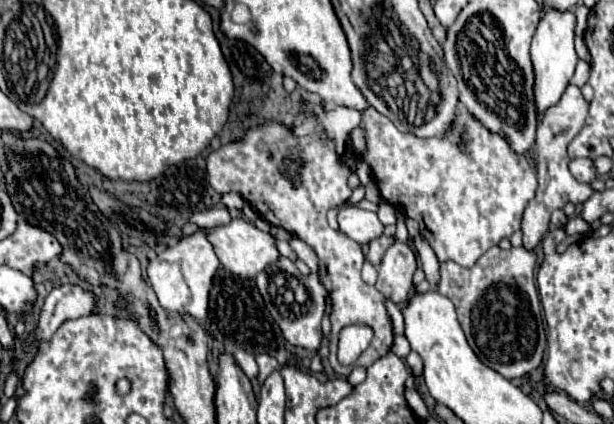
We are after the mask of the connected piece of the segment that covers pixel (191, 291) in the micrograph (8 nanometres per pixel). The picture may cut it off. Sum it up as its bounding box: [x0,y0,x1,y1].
[148,232,220,320]

